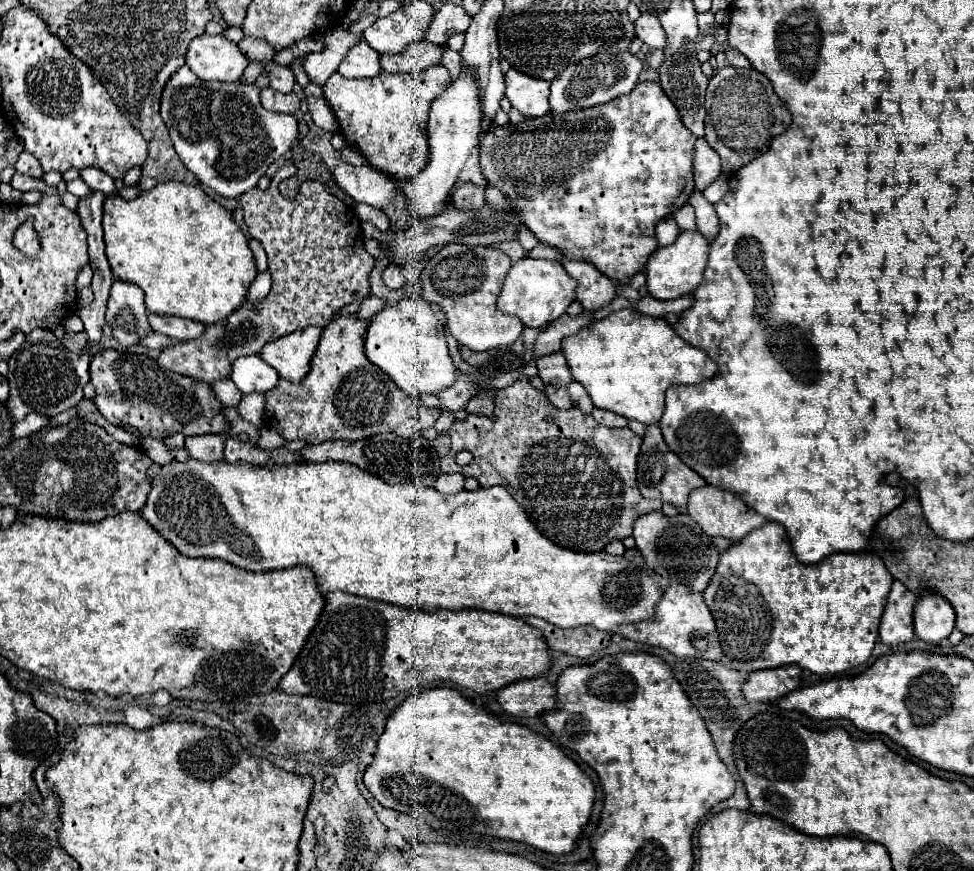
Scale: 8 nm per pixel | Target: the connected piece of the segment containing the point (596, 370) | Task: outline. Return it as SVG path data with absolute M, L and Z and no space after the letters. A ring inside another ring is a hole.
M635 309L613 311L605 319L593 321L589 329L583 327L577 335L565 337L561 353L567 359L573 381L585 387L585 391L589 393L597 409L605 409L605 411L617 413L625 419L633 419L645 425L659 423L663 409L665 409L665 391L669 385L675 385L675 383L695 385L705 379L711 379L719 371L717 363L711 361L705 351L685 343L663 317L649 317Z

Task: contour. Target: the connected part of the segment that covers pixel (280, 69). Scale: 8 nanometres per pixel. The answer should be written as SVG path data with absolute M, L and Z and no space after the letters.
M269 63L265 67L265 71L271 73L271 87L281 91L281 93L291 93L293 91L293 85L295 85L295 75L291 69L283 67L283 65L277 65L277 63Z

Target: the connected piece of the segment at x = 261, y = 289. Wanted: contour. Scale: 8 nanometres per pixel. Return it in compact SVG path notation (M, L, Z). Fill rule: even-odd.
M269 271L257 273L257 277L253 279L253 283L251 283L251 285L249 285L249 289L247 289L245 301L249 301L249 303L255 303L255 305L257 305L263 297L267 297L269 289L271 289L271 275L269 275Z

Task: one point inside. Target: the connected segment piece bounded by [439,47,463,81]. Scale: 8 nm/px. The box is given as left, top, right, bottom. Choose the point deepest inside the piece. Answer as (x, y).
(451, 59)

